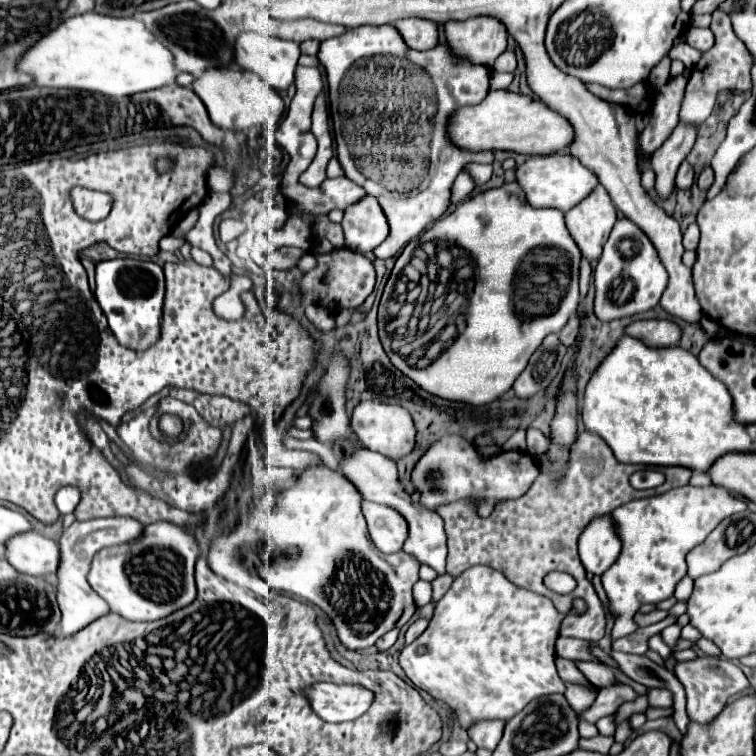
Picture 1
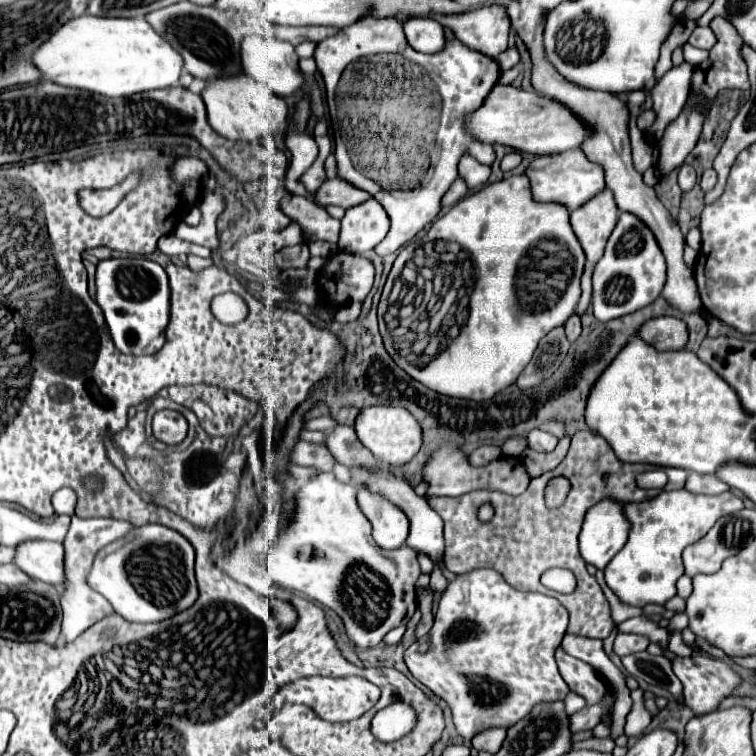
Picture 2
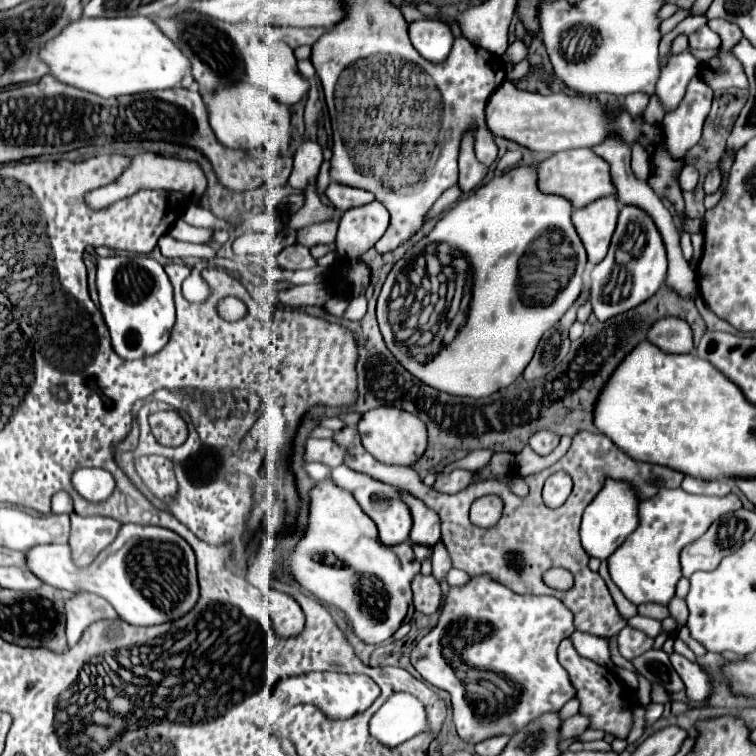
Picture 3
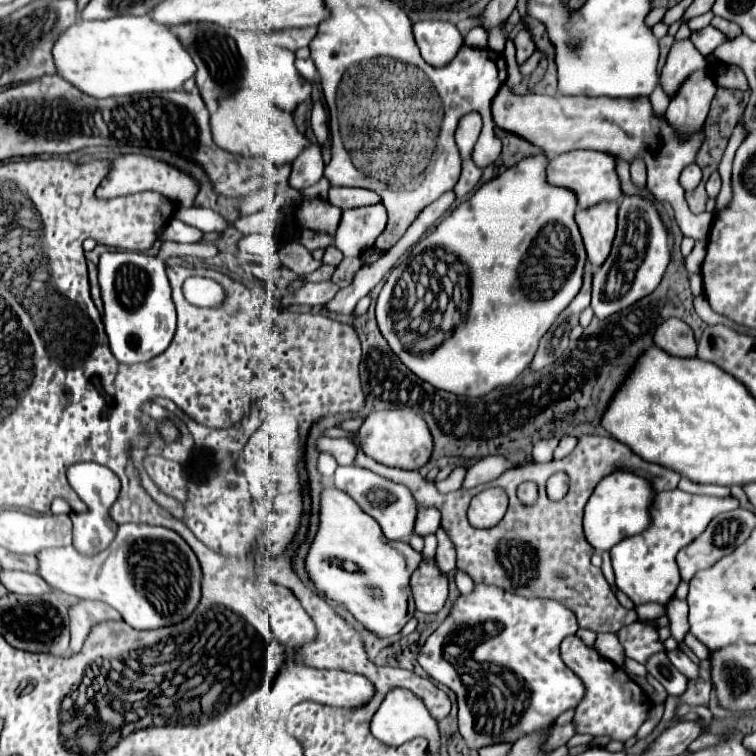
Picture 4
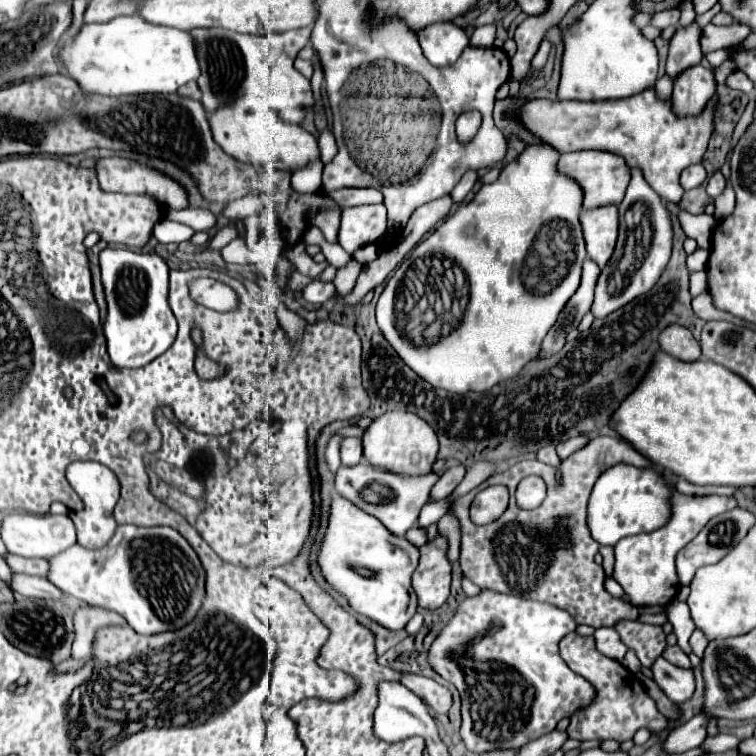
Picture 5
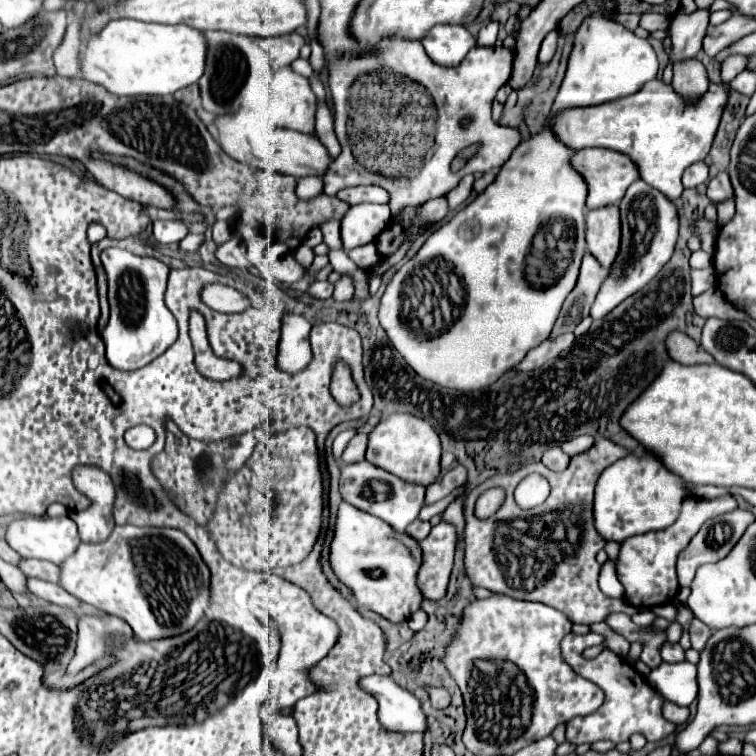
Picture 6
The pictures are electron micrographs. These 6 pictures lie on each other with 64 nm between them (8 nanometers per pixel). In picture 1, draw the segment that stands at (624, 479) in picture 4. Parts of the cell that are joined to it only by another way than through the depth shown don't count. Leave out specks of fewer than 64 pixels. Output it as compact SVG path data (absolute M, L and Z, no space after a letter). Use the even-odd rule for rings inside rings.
M610 516L592 520L592 524L588 524L578 542L580 560L586 572L594 576L602 576L616 562L622 548L620 540L614 536L614 524L610 522Z

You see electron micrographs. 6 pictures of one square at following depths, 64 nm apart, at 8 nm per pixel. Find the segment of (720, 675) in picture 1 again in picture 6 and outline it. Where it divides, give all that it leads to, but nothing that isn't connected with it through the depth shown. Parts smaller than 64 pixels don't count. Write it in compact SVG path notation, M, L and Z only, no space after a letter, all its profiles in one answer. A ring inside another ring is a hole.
M666 642L662 648L660 648L660 654L662 654L662 660L664 662L684 662L684 650L680 644L670 644Z

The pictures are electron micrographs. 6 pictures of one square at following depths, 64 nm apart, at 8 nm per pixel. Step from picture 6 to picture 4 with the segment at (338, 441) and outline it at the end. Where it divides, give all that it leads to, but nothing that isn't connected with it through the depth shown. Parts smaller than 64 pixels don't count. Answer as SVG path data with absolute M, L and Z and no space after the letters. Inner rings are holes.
M324 454L318 456L316 468L318 468L318 472L320 472L320 476L322 476L324 480L330 480L330 478L334 476L336 466L338 466L338 464L336 464L336 460L332 460L332 456L324 456Z

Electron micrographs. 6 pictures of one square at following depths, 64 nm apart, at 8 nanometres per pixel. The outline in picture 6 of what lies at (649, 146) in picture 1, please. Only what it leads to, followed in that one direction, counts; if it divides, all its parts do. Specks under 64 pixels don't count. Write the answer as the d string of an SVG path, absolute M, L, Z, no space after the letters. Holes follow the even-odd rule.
M696 10L690 16L676 14L674 22L670 24L670 40L672 40L672 54L670 62L682 62L696 58L696 54L702 48L702 38L708 26L710 12L708 10Z

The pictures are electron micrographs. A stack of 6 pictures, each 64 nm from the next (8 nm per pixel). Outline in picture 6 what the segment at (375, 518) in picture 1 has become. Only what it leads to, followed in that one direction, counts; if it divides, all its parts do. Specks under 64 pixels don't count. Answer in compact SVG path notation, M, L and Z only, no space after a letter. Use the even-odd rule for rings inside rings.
M362 460L362 462L340 468L340 494L352 506L372 516L378 516L380 520L390 524L396 532L404 532L408 524L412 524L418 518L418 512L424 506L426 486L404 482L390 472L374 468L372 464L368 464L368 460Z

